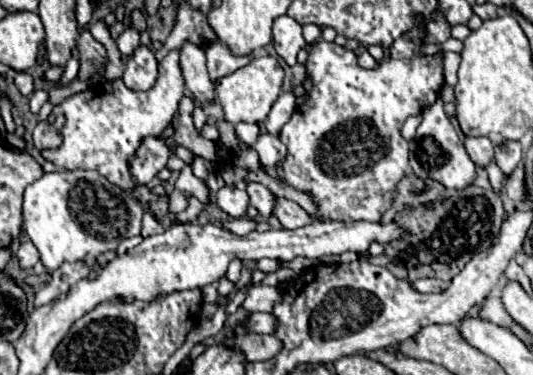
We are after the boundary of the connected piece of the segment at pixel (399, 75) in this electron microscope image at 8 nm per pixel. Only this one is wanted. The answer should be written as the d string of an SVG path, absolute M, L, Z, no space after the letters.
M415 24L409 32L401 34L389 46L389 58L381 58L377 68L361 68L353 50L337 46L333 42L319 40L313 44L307 58L307 72L313 80L309 92L309 102L301 104L291 120L279 132L283 144L287 146L287 156L281 164L283 178L295 190L301 190L313 198L319 208L321 218L327 220L365 220L379 222L389 210L397 184L409 172L409 144L401 136L403 122L419 114L423 106L427 108L439 96L439 84L443 84L443 54L423 56L421 46L425 40L425 26Z

